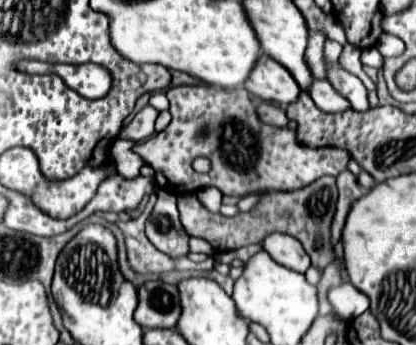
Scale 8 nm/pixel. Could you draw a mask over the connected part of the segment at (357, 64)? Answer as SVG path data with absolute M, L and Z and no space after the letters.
M343 46L343 54L341 54L339 62L341 62L341 66L345 70L349 70L351 74L355 74L365 84L365 88L375 88L375 82L363 72L363 64L361 64L359 56L361 56L359 48L355 48L355 46Z

